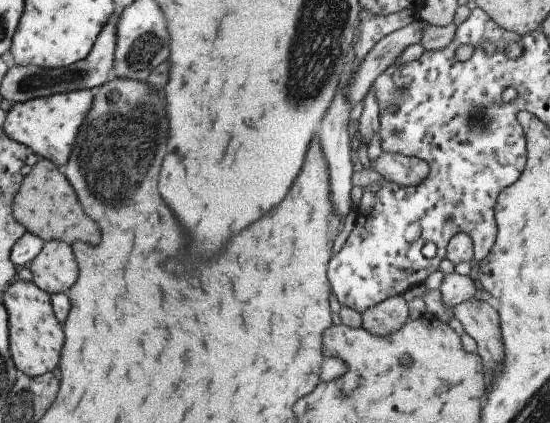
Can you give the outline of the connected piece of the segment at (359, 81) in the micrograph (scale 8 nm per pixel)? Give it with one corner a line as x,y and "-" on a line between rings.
415,17
406,27
389,33
382,38
367,54
361,66
355,71
351,84
346,89
347,96
354,106
371,89
373,81
412,44
420,43
423,26
427,22

